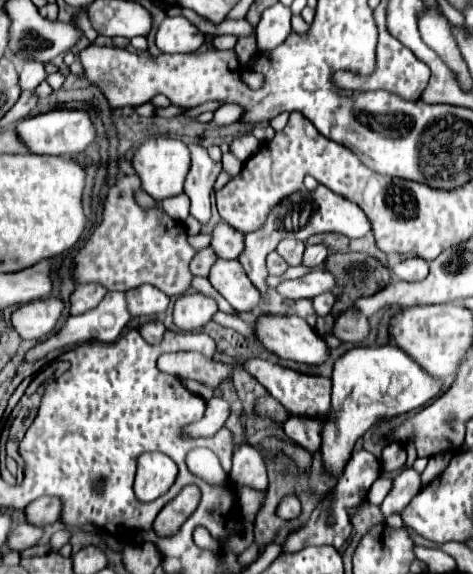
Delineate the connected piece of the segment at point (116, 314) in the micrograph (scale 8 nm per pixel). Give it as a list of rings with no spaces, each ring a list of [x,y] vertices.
[[[107,292],[105,298],[101,300],[101,304],[81,316],[71,316],[63,330],[55,336],[51,336],[45,344],[41,346],[35,346],[29,350],[26,354],[25,362],[20,367],[19,372],[29,370],[30,364],[35,364],[42,358],[44,358],[51,350],[59,350],[59,348],[65,348],[65,346],[75,346],[75,344],[81,344],[85,340],[99,340],[99,342],[115,342],[121,334],[121,330],[127,326],[127,322],[131,320],[131,314],[129,314],[129,308],[125,304],[125,292]]]

